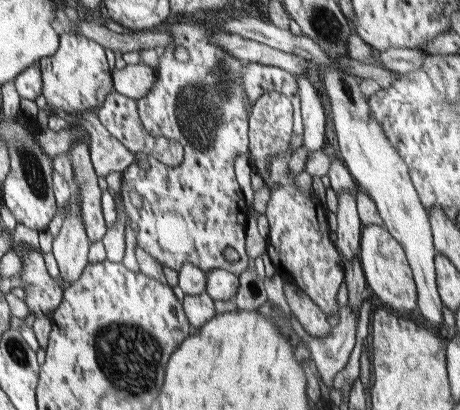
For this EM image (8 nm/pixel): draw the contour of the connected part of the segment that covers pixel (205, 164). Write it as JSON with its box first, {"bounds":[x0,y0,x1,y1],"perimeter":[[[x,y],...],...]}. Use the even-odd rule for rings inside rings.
{"bounds":[120,21,250,275],"perimeter":[[[174,21],[170,27],[174,41],[170,47],[164,49],[164,55],[160,57],[158,69],[156,71],[156,83],[152,89],[138,99],[138,111],[140,119],[144,121],[144,127],[150,135],[154,137],[164,137],[178,141],[184,149],[184,159],[178,167],[170,165],[160,165],[152,163],[150,157],[146,155],[136,155],[134,163],[126,167],[120,179],[120,197],[126,211],[126,217],[132,219],[138,227],[136,231],[136,245],[140,245],[142,251],[146,251],[152,259],[162,263],[162,267],[168,267],[178,273],[184,263],[192,263],[192,267],[198,267],[202,273],[210,273],[216,269],[228,271],[232,275],[244,273],[244,267],[248,265],[246,253],[244,253],[244,223],[246,223],[246,205],[240,185],[236,185],[238,179],[234,179],[234,159],[236,155],[246,155],[250,149],[248,141],[248,107],[244,103],[244,89],[240,83],[240,65],[242,61],[234,59],[226,51],[220,51],[212,45],[208,45],[208,37],[212,35],[214,29],[202,27],[202,25],[192,25],[192,23],[180,23]],[[182,47],[186,53],[186,61],[178,61],[174,57],[174,51]],[[138,161],[146,161],[148,167],[146,171],[138,167]],[[136,191],[142,197],[142,207],[136,209],[132,207],[128,193]],[[226,247],[232,247],[238,253],[238,261],[228,263],[222,259],[222,251]]]}

